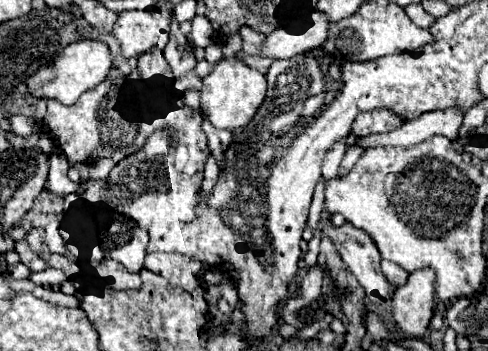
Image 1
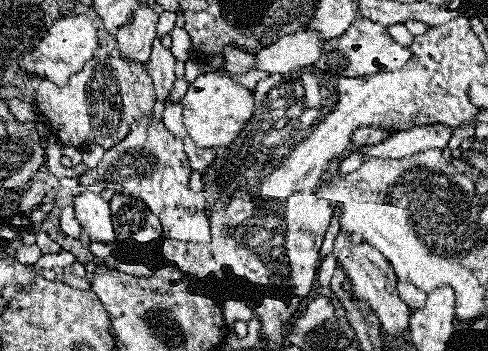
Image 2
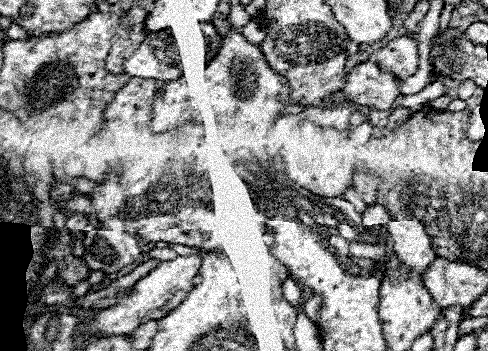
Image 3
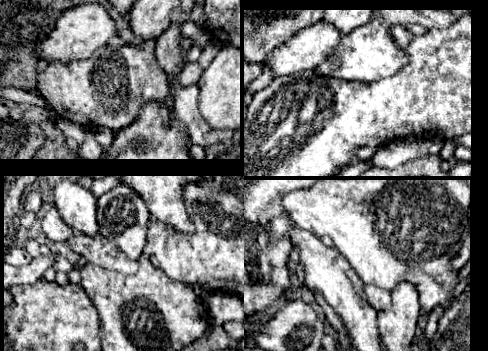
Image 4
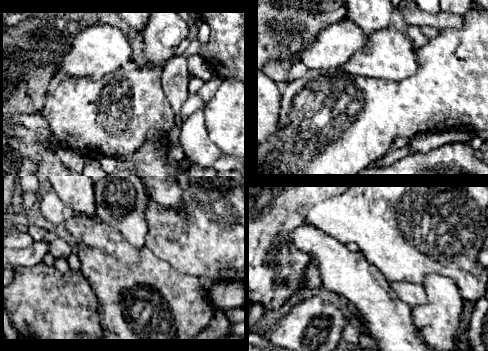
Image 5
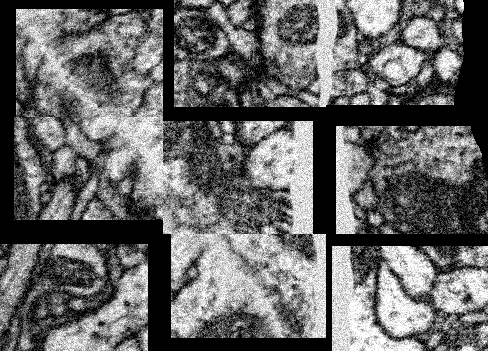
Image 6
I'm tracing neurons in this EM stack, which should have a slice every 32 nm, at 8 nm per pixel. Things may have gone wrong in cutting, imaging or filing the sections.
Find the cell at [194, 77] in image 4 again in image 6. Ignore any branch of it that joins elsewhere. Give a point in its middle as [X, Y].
[313, 101]

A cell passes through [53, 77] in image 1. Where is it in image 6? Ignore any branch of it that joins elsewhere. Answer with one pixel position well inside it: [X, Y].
[373, 3]

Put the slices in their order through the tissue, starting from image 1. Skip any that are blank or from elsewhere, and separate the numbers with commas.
1, 2, 3, 4, 5, 6

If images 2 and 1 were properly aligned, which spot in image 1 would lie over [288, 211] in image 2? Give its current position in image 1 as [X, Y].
[270, 192]

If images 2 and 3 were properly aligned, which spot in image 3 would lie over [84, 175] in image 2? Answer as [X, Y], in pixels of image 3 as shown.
[232, 20]

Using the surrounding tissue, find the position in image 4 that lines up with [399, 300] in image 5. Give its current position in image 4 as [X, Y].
[368, 305]

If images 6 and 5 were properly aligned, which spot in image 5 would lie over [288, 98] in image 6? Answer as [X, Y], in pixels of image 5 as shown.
[183, 131]

